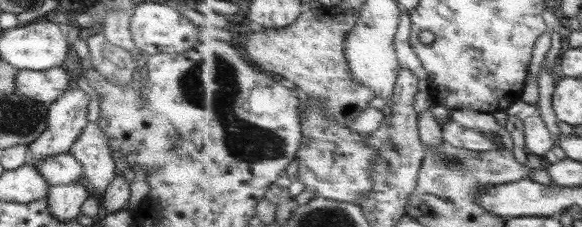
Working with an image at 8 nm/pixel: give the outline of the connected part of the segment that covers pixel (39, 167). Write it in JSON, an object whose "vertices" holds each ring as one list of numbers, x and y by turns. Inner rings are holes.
{"vertices":[[68,153,40,159,34,169,49,187,76,183,82,177,82,166]]}

